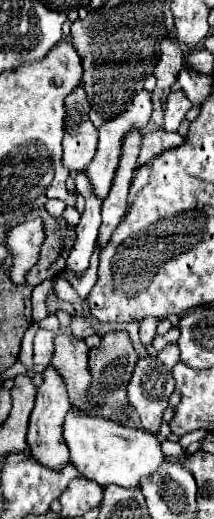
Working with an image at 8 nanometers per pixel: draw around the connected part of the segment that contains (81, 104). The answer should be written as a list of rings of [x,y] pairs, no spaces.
[[[82,86],[66,96],[66,118],[64,118],[64,156],[62,164],[68,170],[86,170],[96,154],[98,130],[88,118],[90,106]]]

